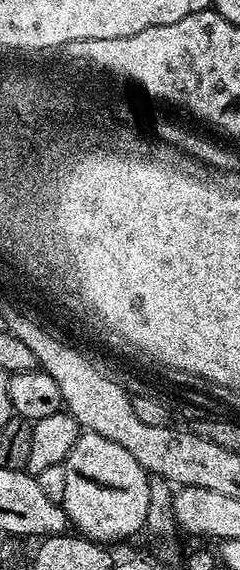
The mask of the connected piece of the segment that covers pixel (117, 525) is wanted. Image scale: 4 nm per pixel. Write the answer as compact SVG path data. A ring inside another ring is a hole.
M85 432L77 439L63 465L67 481L61 507L78 535L110 544L146 529L150 475L127 448L115 444L115 440L107 440L107 436Z

